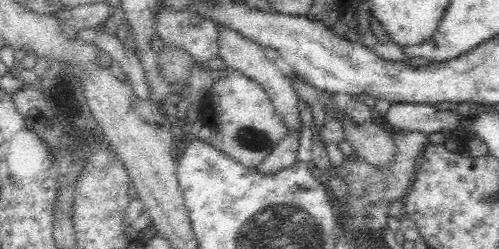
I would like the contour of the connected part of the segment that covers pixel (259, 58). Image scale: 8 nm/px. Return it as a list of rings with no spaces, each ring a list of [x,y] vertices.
[[[216,25],[220,34],[220,39],[218,39],[218,42],[220,42],[219,56],[223,59],[226,67],[237,70],[238,73],[242,73],[256,81],[270,97],[276,113],[282,118],[289,131],[292,131],[292,129],[301,130],[305,125],[300,120],[300,112],[298,111],[300,98],[294,90],[293,83],[274,66],[273,61],[270,61],[265,56],[263,46],[258,45],[255,41],[246,39],[236,31]]]

